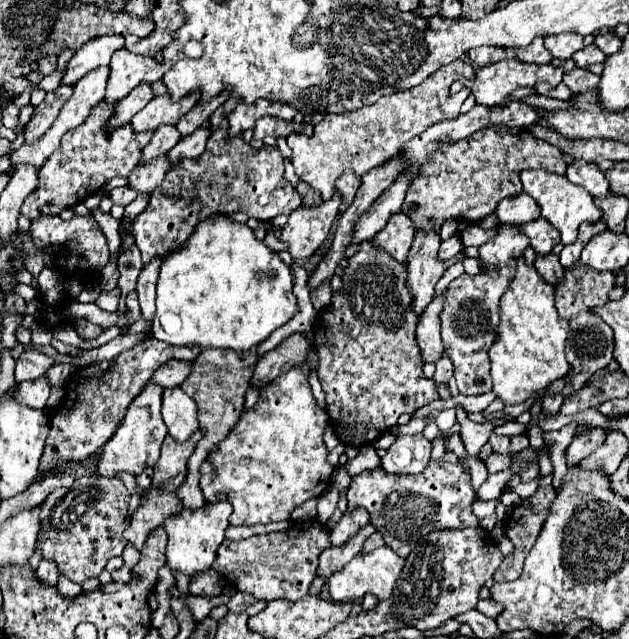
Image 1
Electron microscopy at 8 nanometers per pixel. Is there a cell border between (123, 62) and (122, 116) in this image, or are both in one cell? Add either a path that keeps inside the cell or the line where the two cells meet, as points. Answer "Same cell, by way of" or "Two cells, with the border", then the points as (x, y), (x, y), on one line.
Two cells, with the border (116, 104), (120, 103), (122, 98), (128, 96), (138, 84), (142, 82), (151, 83)

